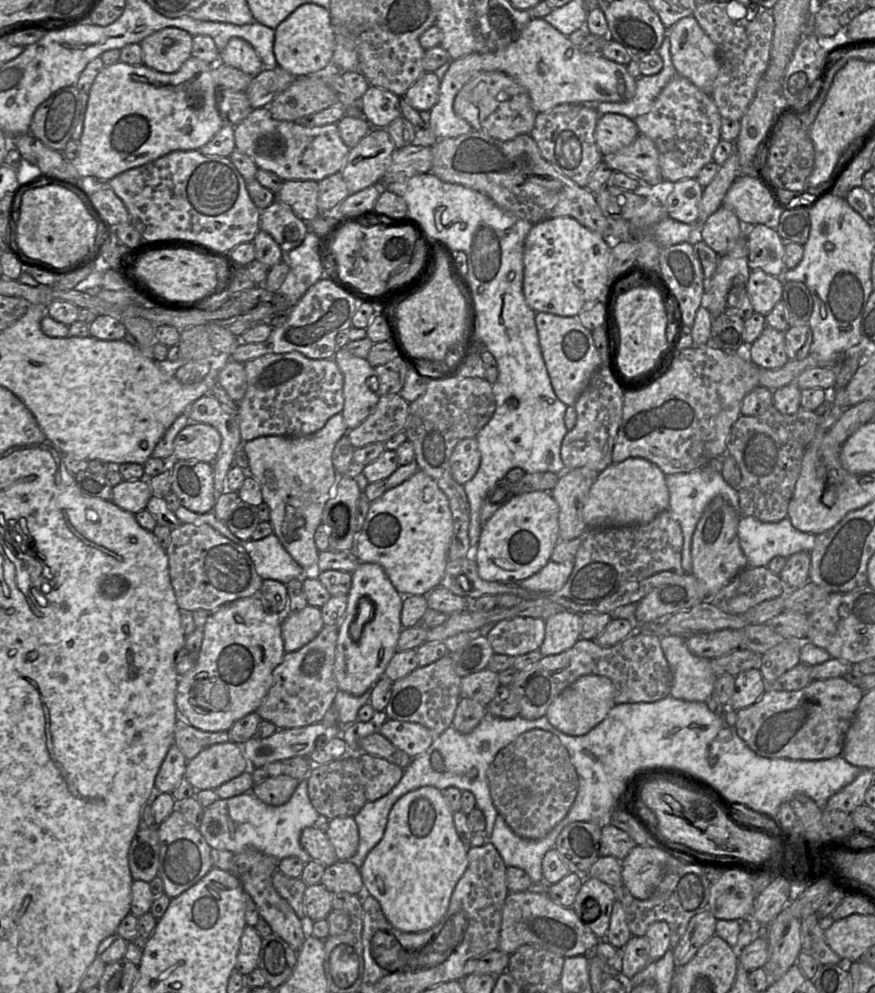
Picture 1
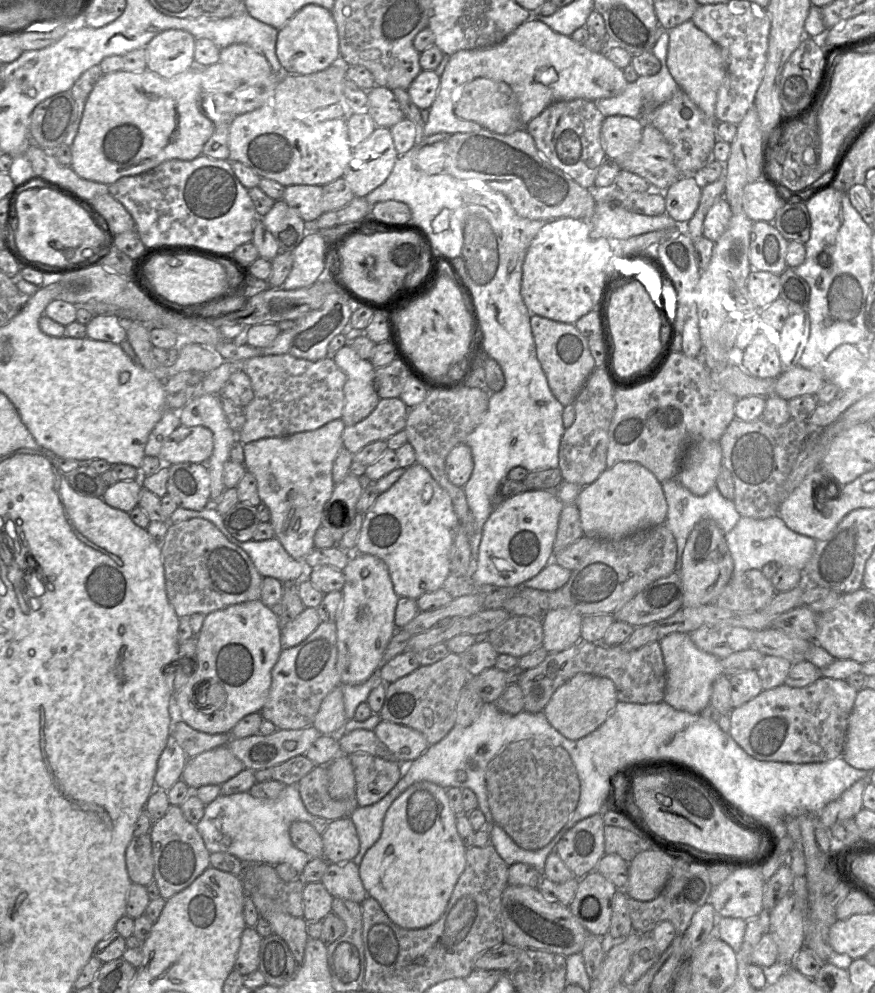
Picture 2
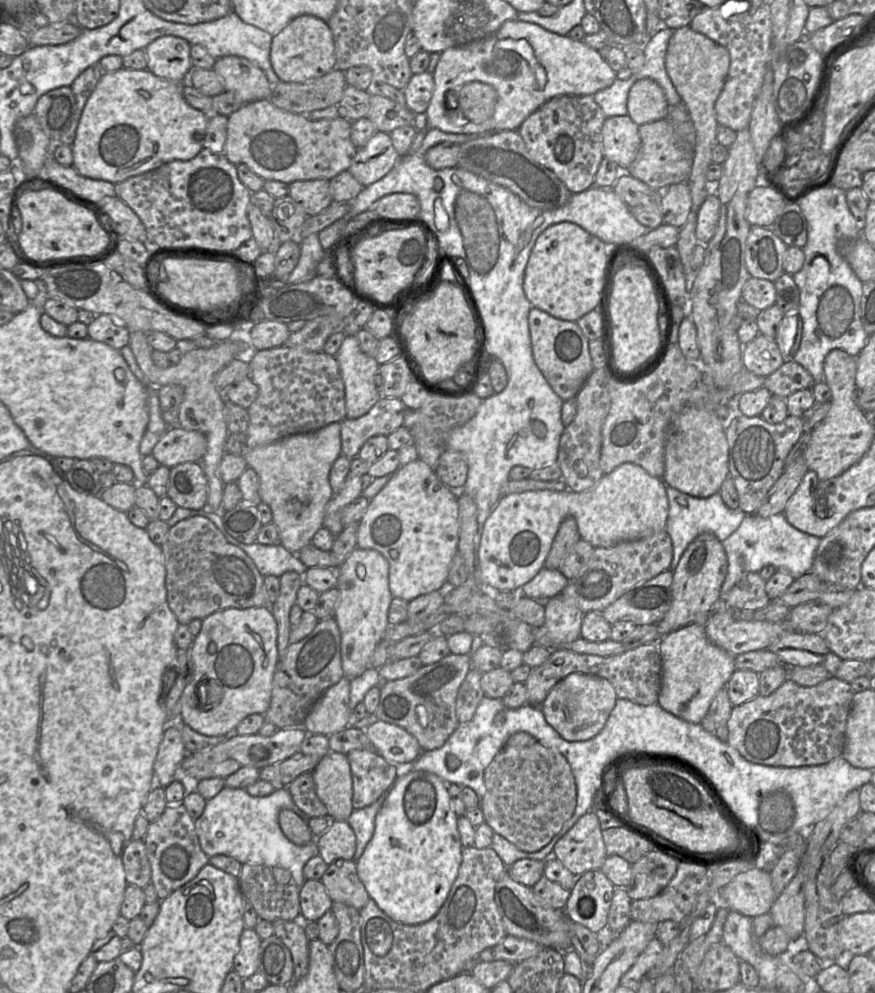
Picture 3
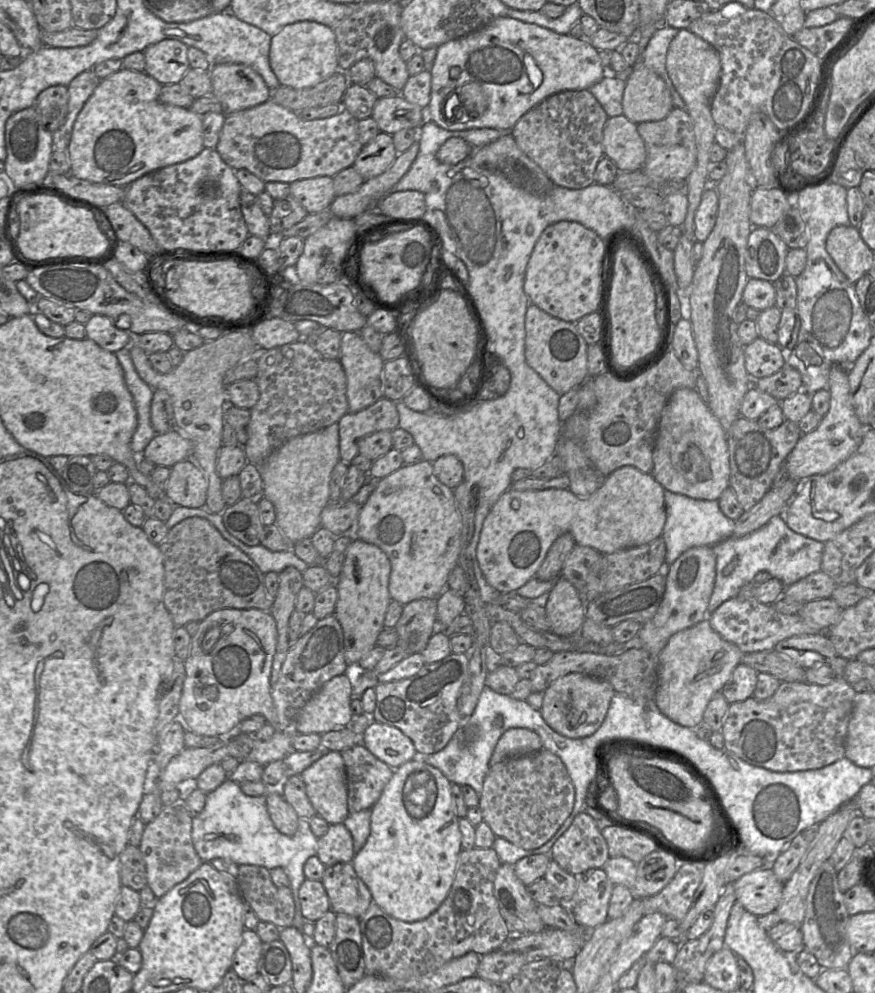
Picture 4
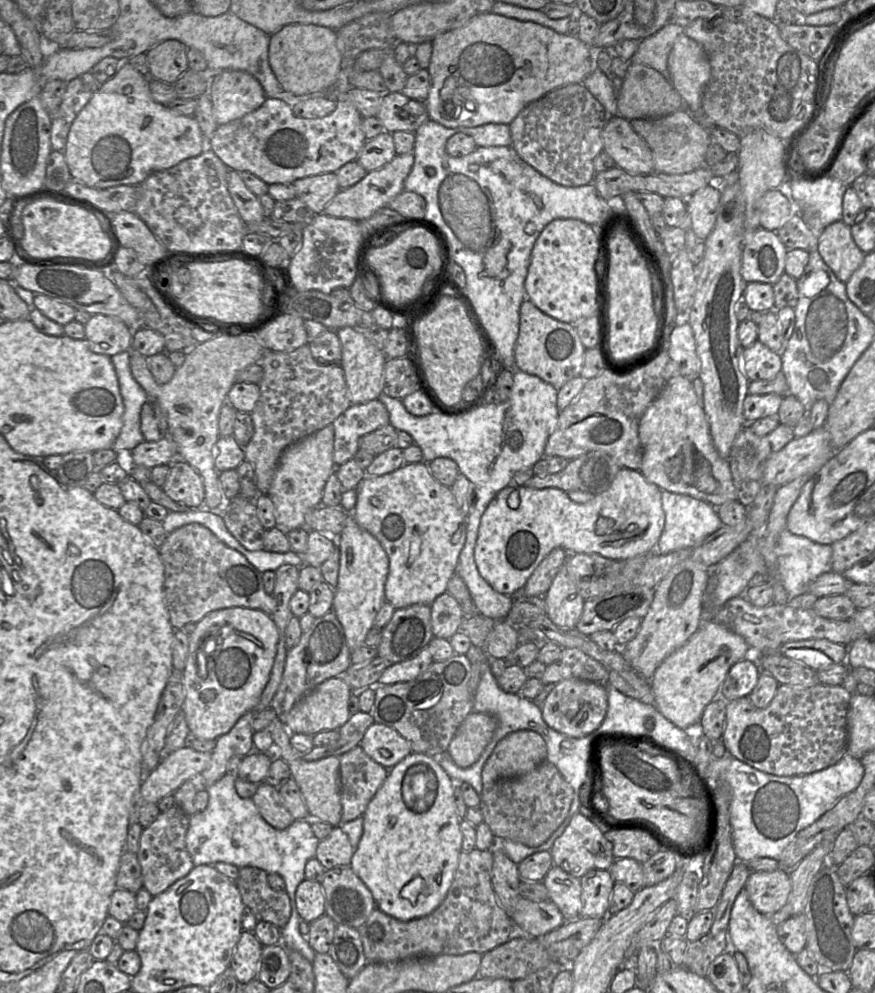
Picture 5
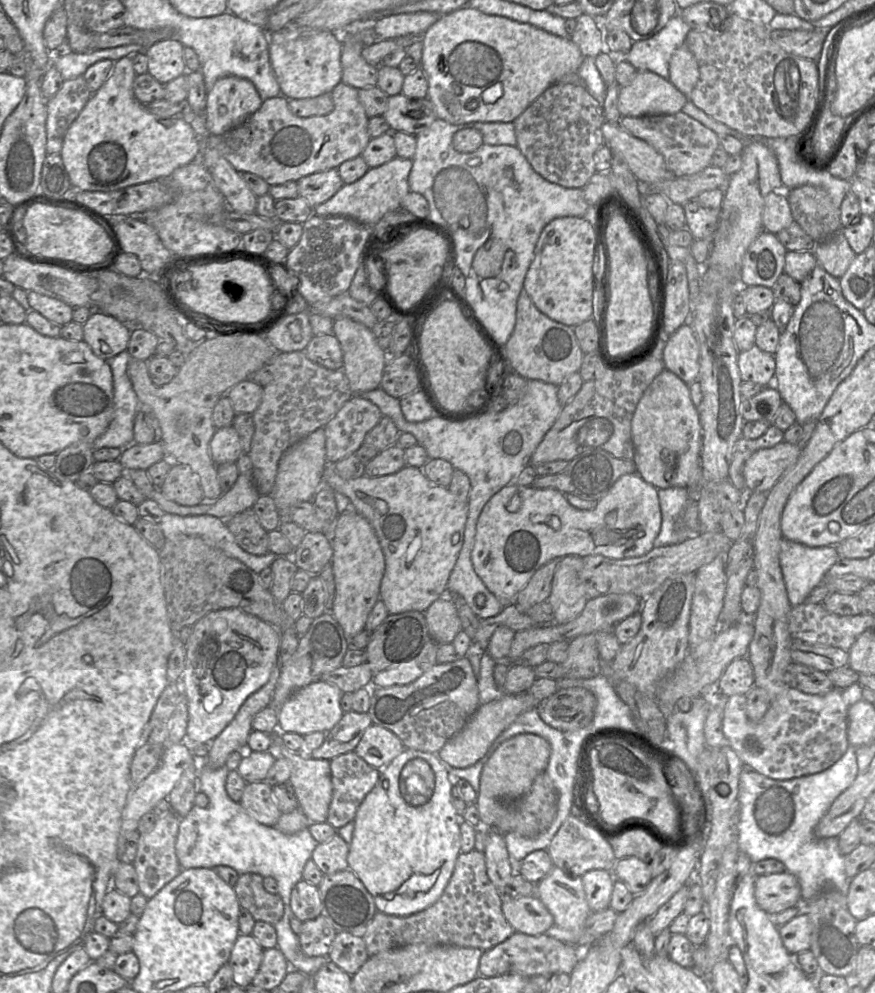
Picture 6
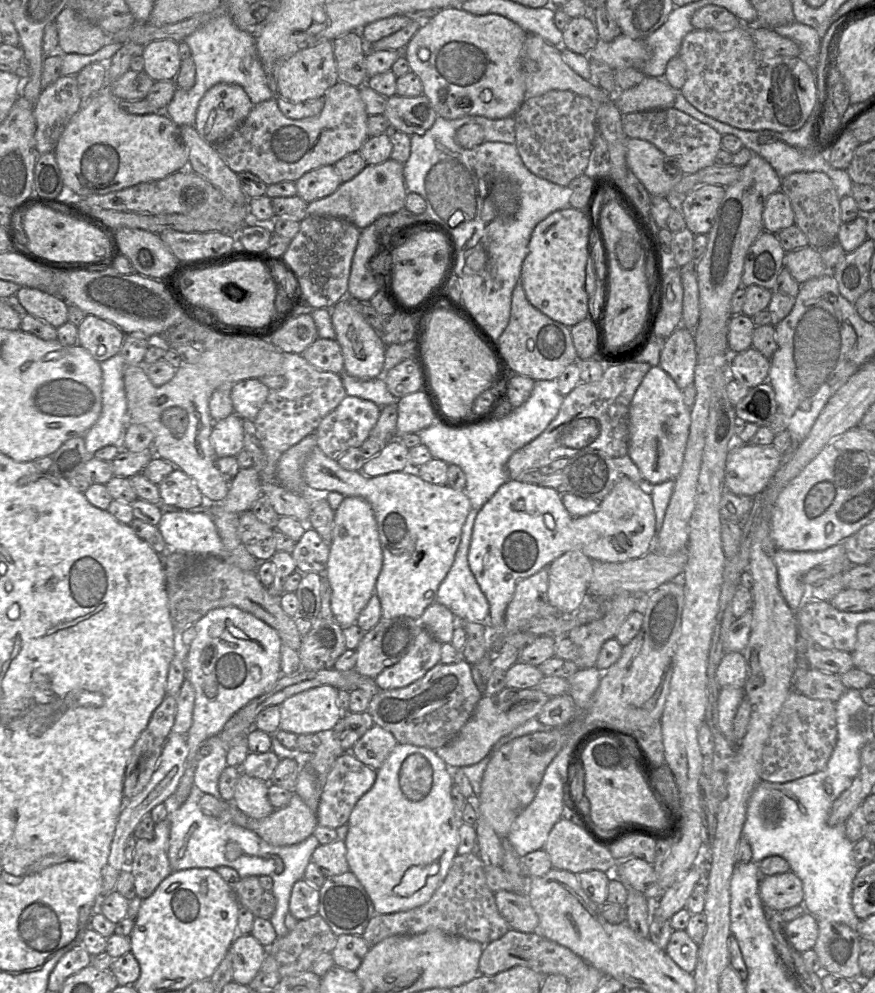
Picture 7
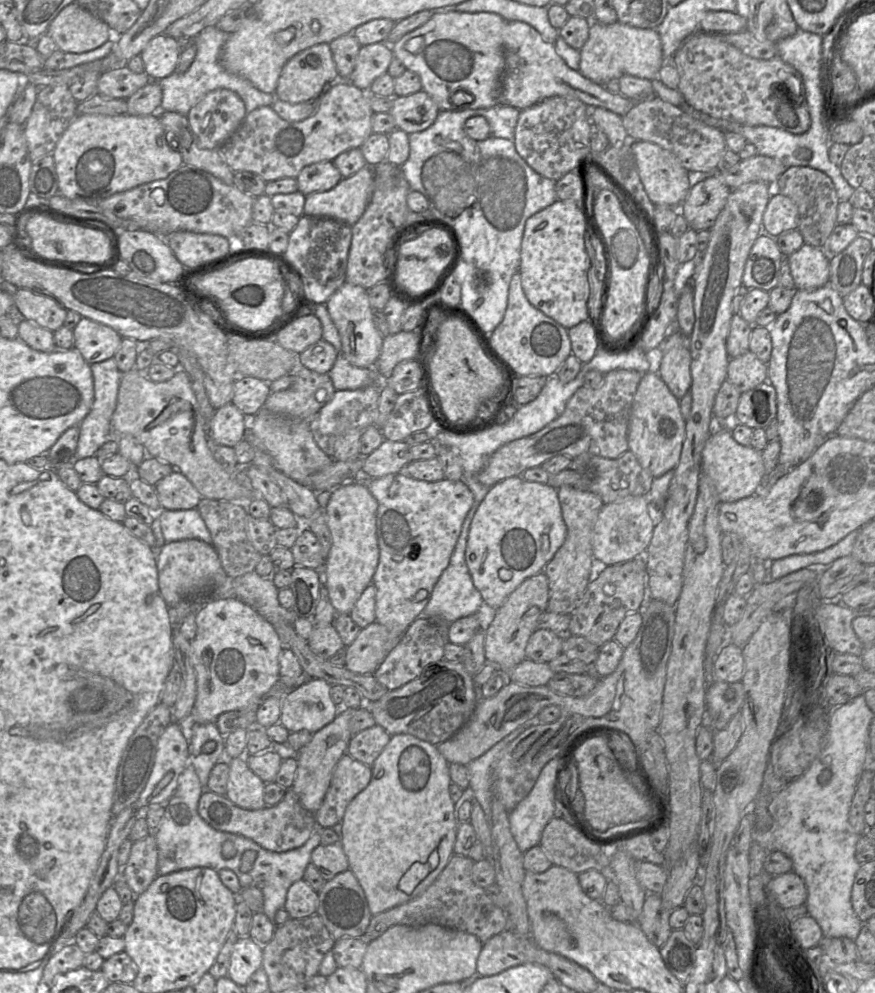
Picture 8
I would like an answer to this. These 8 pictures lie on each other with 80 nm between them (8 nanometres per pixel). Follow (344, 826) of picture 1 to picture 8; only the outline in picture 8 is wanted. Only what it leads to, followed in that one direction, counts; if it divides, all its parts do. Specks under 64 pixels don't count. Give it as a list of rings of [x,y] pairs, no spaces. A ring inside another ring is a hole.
[[[340,842],[331,845],[319,844],[312,851],[311,863],[325,881],[349,869],[348,858]]]

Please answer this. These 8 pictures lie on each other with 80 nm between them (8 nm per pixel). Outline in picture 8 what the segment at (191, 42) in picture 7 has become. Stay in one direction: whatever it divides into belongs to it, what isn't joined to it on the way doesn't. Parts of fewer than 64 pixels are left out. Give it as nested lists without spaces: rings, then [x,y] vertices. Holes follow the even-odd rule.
[[[213,25],[206,27],[192,39],[197,54],[189,69],[184,73],[175,71],[173,74],[157,81],[163,93],[160,110],[177,112],[187,116],[190,109],[207,93],[219,88],[226,88],[236,92],[243,100],[247,114],[256,108],[273,105],[275,95],[260,91],[249,80],[232,74],[223,67],[220,56],[228,37],[228,33]]]

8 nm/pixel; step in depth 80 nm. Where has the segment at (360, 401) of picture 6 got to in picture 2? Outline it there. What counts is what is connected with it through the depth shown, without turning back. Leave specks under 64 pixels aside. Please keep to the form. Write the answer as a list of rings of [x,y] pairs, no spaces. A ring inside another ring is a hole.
[[[383,398],[362,421],[346,426],[342,433],[343,446],[356,454],[375,441],[387,441],[404,430],[409,408],[400,398]]]

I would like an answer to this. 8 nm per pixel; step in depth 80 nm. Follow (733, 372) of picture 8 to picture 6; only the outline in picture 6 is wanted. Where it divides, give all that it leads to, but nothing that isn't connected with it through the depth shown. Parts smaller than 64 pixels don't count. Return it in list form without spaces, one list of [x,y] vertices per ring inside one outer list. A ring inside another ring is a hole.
[[[756,345],[739,353],[738,367],[743,382],[753,382],[766,387],[774,381],[776,369],[774,355],[762,351]]]

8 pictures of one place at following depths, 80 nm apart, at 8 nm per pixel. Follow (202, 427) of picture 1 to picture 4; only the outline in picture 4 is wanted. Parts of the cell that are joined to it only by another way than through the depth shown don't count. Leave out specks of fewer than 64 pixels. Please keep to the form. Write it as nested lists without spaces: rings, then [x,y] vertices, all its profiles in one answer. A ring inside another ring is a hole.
[[[176,430],[156,435],[143,451],[143,456],[156,466],[173,467],[192,456],[192,443]]]

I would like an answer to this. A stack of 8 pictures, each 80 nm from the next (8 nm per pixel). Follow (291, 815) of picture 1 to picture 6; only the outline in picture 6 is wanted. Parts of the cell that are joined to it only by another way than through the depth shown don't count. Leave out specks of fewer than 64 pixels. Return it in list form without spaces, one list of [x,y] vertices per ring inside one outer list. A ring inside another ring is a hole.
[[[200,762],[198,774],[198,792],[209,798],[207,808],[194,805],[188,815],[181,818],[175,850],[183,870],[193,868],[215,868],[227,866],[239,876],[255,873],[273,877],[277,882],[277,894],[284,903],[282,918],[274,927],[277,933],[277,946],[284,954],[292,969],[305,975],[314,975],[327,962],[327,956],[306,956],[302,950],[298,935],[291,929],[290,919],[295,917],[290,900],[293,887],[302,879],[304,867],[312,859],[312,853],[319,844],[311,835],[309,828],[295,834],[283,834],[274,827],[262,825],[251,818],[243,807],[228,796],[225,784],[229,770],[227,766],[211,769]]]

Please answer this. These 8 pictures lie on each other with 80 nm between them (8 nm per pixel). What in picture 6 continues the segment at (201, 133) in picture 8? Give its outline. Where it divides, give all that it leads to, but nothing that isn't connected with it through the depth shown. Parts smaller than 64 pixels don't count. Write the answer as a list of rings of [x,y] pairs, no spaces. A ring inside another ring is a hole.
[[[226,76],[207,92],[204,111],[207,135],[222,135],[243,123],[262,105],[256,87],[248,79]]]

